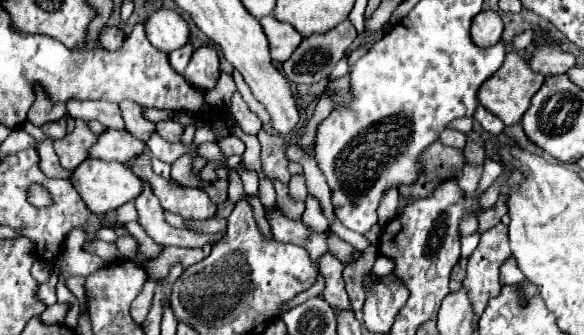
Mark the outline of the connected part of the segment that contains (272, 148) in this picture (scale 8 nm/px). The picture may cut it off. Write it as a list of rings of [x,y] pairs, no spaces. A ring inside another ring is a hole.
[[[262,130],[258,134],[258,140],[260,140],[260,146],[262,146],[262,152],[260,152],[260,164],[262,164],[262,172],[264,176],[274,184],[274,182],[280,182],[282,174],[288,172],[288,160],[284,156],[284,146],[286,146],[286,140],[282,136],[274,136],[266,130]]]

